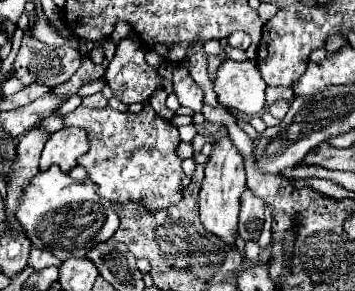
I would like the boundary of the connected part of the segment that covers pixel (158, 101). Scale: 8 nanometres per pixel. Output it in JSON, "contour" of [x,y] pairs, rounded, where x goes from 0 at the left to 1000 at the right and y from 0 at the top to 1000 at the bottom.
{"contour":[[[445,306],[445,313],[434,313],[434,326],[423,326],[417,354],[423,354],[423,368],[428,368],[456,409],[479,416],[479,409],[496,402],[496,381],[485,381],[485,375],[468,368],[468,333],[473,333],[473,320],[468,320],[462,306]]]}

